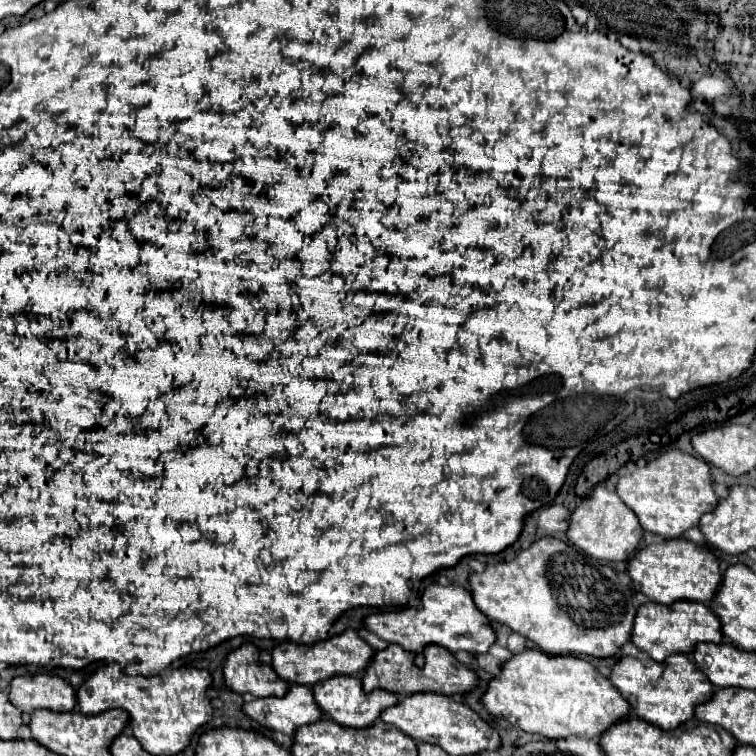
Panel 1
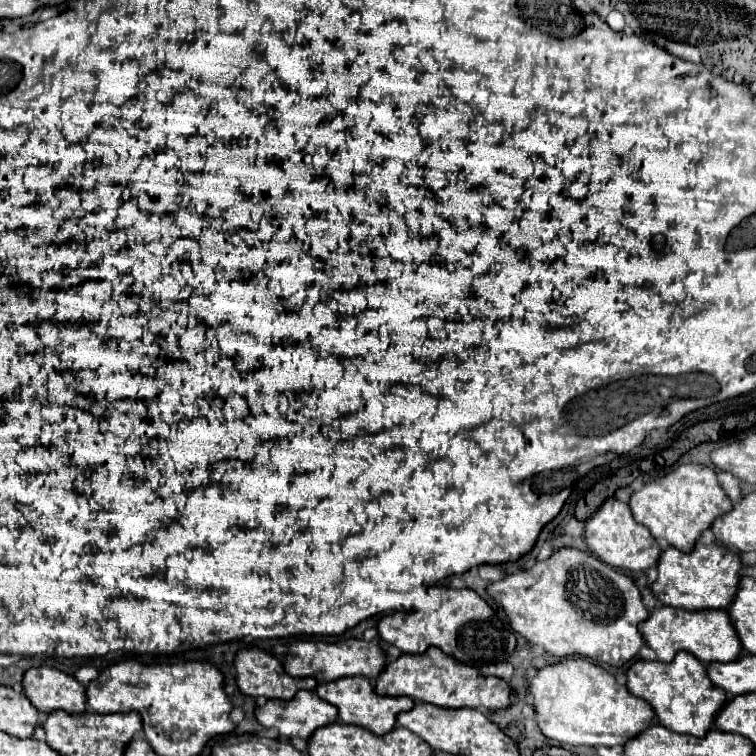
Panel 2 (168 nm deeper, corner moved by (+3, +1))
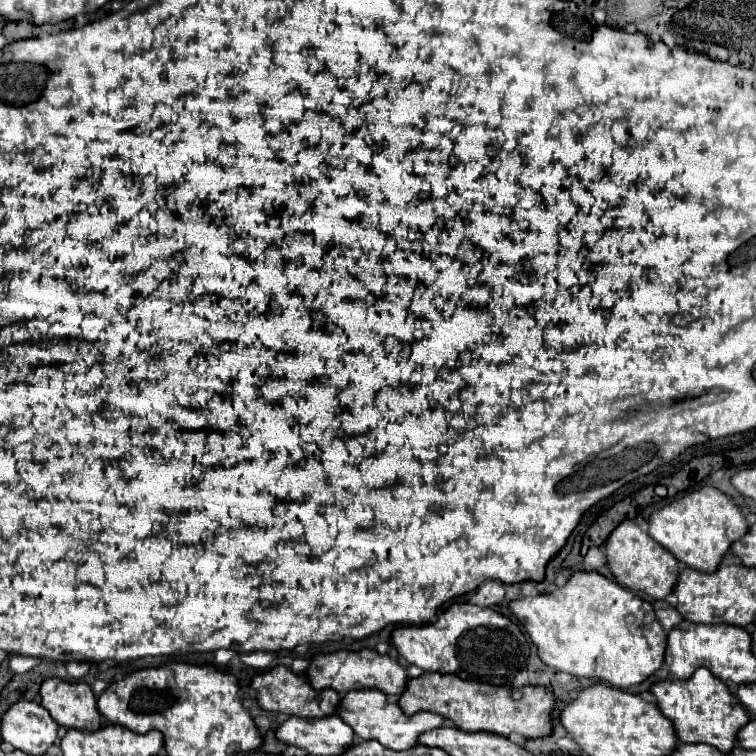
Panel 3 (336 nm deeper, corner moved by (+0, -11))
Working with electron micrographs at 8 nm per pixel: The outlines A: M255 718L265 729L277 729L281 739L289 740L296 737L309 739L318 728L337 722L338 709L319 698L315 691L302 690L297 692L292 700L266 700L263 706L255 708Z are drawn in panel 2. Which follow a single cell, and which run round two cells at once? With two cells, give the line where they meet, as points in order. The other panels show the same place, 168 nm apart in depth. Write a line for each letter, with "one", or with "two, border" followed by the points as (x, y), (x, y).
A: one

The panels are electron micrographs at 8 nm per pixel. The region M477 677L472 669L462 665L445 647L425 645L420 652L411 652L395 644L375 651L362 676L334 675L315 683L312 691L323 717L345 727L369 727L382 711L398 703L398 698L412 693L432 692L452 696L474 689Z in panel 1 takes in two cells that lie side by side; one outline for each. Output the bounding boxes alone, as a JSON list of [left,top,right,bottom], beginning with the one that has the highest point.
[[361,644,477,697],[312,675,398,727]]

